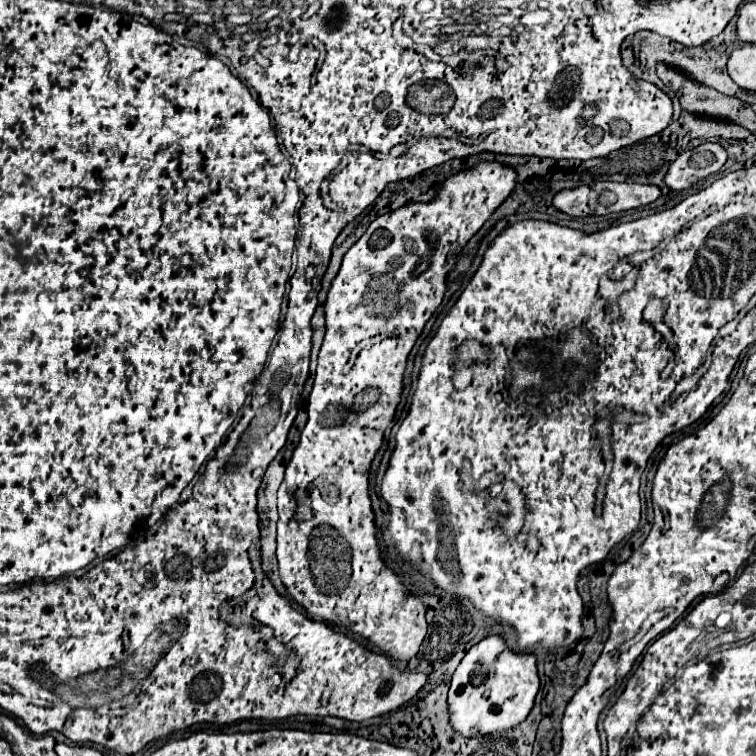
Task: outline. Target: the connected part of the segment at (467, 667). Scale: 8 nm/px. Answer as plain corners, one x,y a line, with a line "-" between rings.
487,635
465,653
453,673
449,689
451,725
465,737
511,729
529,715
537,691
539,675
535,655
515,653
501,635

